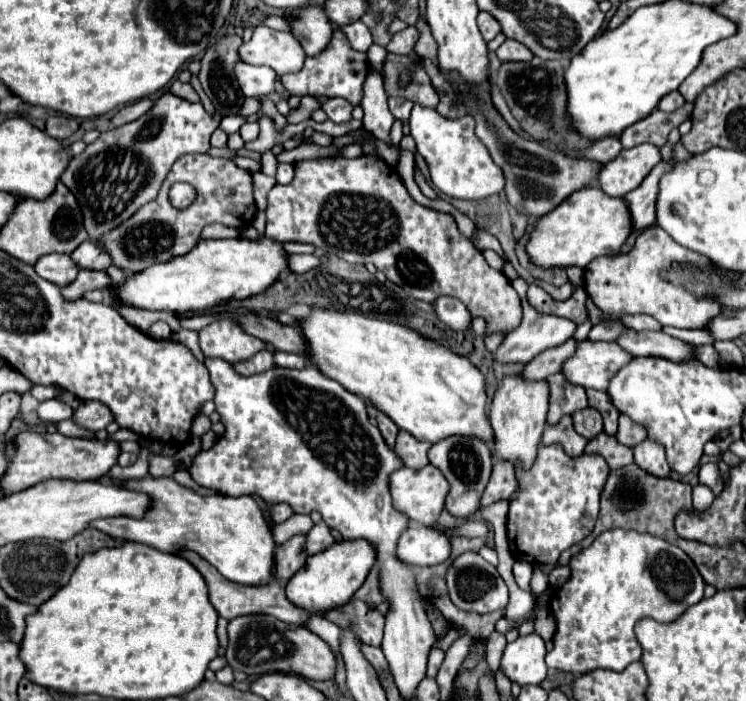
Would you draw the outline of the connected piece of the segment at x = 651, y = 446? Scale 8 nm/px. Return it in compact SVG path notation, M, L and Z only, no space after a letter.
M645 440L641 446L637 446L637 450L633 450L633 454L635 454L635 464L647 474L653 474L657 478L671 476L671 468L665 462L665 452L655 442Z

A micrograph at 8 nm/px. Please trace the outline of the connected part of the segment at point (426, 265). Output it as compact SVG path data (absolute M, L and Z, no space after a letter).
M363 154L363 156L353 158L353 160L323 158L323 160L303 160L303 162L295 164L295 178L293 178L293 182L287 184L287 186L275 184L275 186L269 190L269 194L267 194L267 232L265 232L265 234L267 234L271 240L277 240L277 242L305 242L305 244L313 244L313 246L317 246L317 248L329 252L329 254L335 254L335 256L339 256L339 258L345 258L345 260L351 262L351 264L367 264L367 262L371 262L371 264L377 266L377 270L383 270L385 276L387 276L391 282L395 282L397 286L401 286L409 296L413 296L413 298L417 298L417 300L433 302L433 300L439 298L439 296L457 296L457 298L467 306L467 310L469 310L473 316L481 316L481 318L487 322L487 336L491 336L491 334L495 334L495 332L499 332L499 334L509 334L511 330L515 330L515 328L521 324L521 300L519 300L517 292L513 290L511 282L507 280L507 276L501 274L501 272L497 272L497 270L493 270L493 268L485 262L481 250L477 250L477 248L471 244L471 240L465 238L465 236L459 232L459 228L457 228L453 216L443 214L443 212L435 212L435 210L431 210L431 208L425 208L425 206L417 204L417 202L409 196L407 188L403 186L403 182L401 182L397 170L395 170L393 166L389 166L385 160L381 160L377 154L369 154L369 156Z

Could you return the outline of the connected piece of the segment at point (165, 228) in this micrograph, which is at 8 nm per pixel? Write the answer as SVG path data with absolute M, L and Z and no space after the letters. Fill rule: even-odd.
M185 154L177 158L167 174L159 196L153 202L141 206L129 220L121 222L111 232L103 234L97 242L111 256L113 266L125 274L137 274L149 266L169 262L175 256L183 256L199 242L201 230L207 224L221 222L231 228L245 228L255 216L251 174L235 166L233 160L213 158L209 154ZM175 182L189 182L197 190L197 200L187 210L177 210L169 204L169 188Z

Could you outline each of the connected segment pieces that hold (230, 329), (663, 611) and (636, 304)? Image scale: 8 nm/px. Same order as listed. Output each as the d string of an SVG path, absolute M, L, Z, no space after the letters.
M213 320L209 326L199 330L199 348L205 358L221 358L235 364L263 350L265 342L237 330L237 326L229 326L229 322Z
M615 528L599 534L589 548L581 550L571 558L569 568L569 580L551 596L549 606L557 624L557 632L553 636L553 650L545 656L545 664L547 668L557 668L573 674L585 674L597 668L609 668L619 672L631 662L641 660L643 650L635 640L635 624L643 618L673 622L689 606L697 604L703 598L705 588L705 582L699 570L693 566L693 560L679 546L637 530Z
M651 226L637 234L635 246L629 254L623 256L601 256L593 260L585 268L585 290L591 296L593 304L605 314L649 314L661 326L675 328L701 328L709 318L719 314L717 302L709 302L707 298L689 298L685 290L677 290L677 286L669 286L669 282L661 282L657 278L657 270L661 266L669 266L669 260L677 262L693 262L695 266L707 266L709 260L689 248L679 246L665 234L665 230Z

